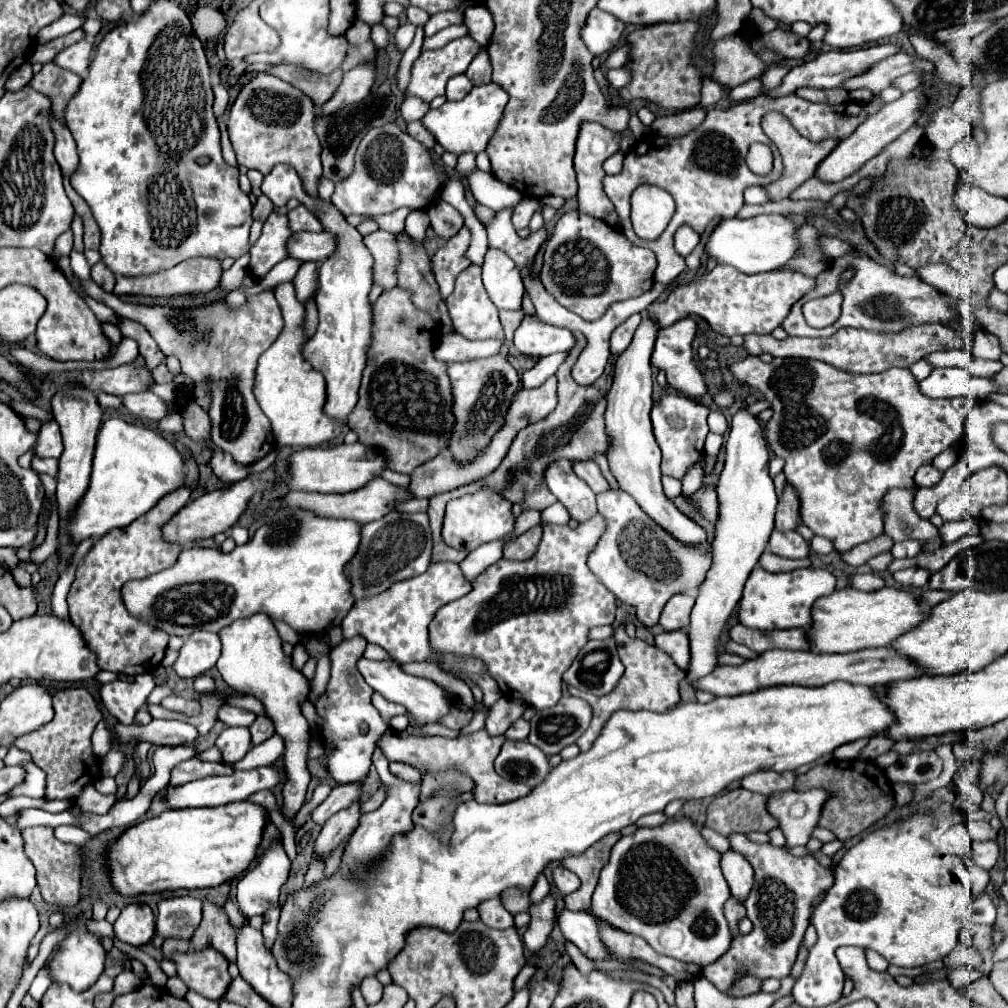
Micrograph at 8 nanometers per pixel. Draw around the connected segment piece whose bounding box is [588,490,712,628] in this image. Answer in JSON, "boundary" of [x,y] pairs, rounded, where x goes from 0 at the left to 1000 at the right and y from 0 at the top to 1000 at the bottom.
{"boundary":[[[599,488],[591,492],[593,498],[593,508],[599,510],[601,516],[601,524],[599,530],[595,532],[595,536],[591,538],[589,546],[583,552],[583,563],[595,573],[595,577],[619,599],[629,601],[631,603],[631,613],[641,621],[647,623],[653,619],[655,607],[659,603],[659,599],[663,597],[663,593],[671,587],[685,587],[690,585],[698,573],[702,563],[706,562],[704,558],[704,550],[698,548],[698,544],[683,544],[679,540],[675,540],[673,536],[669,536],[661,526],[657,526],[645,512],[641,512],[639,508],[635,508],[635,502],[629,498],[627,492],[623,492],[621,488]]]}

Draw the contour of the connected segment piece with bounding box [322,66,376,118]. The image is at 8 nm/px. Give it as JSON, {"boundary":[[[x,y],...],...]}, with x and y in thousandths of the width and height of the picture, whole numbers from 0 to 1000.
{"boundary":[[[355,65],[347,71],[343,71],[333,93],[319,105],[319,115],[321,117],[331,115],[337,107],[349,105],[349,103],[355,103],[357,99],[361,99],[367,93],[371,77],[373,77],[371,65]]]}

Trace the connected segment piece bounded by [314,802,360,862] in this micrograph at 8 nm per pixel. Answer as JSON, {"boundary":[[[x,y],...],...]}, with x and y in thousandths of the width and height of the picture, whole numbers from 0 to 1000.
{"boundary":[[[351,796],[347,802],[337,804],[335,808],[331,808],[319,821],[319,825],[315,827],[313,835],[312,835],[312,849],[317,853],[325,853],[327,847],[341,835],[345,833],[345,829],[349,829],[349,825],[353,823],[357,812],[357,802],[355,796]]]}

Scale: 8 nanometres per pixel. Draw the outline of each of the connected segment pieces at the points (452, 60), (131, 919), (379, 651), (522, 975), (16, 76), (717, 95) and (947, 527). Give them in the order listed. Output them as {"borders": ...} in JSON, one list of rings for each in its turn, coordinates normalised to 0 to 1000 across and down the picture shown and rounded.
{"borders":[[[[458,36],[458,38],[452,38],[448,40],[446,44],[442,44],[440,48],[437,50],[419,50],[417,56],[413,58],[413,62],[409,63],[409,71],[407,71],[407,81],[405,81],[405,87],[401,91],[403,97],[407,95],[413,95],[421,101],[429,101],[433,95],[440,95],[440,87],[442,87],[442,81],[452,75],[452,73],[460,73],[464,63],[468,62],[468,58],[476,52],[476,44],[472,44],[466,36]]],[[[145,897],[125,899],[113,915],[113,929],[129,938],[143,938],[153,929],[153,907]]],[[[365,638],[360,651],[367,655],[380,656],[385,653],[385,647],[381,647],[381,643],[377,643],[373,639]]],[[[522,956],[510,972],[511,981],[517,982],[525,973],[526,969],[528,969],[531,965],[532,965],[532,959],[526,956]]],[[[30,62],[22,63],[10,77],[8,77],[8,83],[6,83],[6,89],[12,91],[12,89],[20,89],[28,83],[28,79],[32,77],[32,67],[30,67]]],[[[698,77],[698,83],[696,83],[696,101],[694,105],[696,107],[704,107],[708,105],[712,99],[716,97],[716,85],[708,79],[708,77]]],[[[958,514],[958,516],[950,516],[950,518],[937,518],[937,522],[931,524],[933,526],[933,536],[937,540],[948,538],[950,534],[958,532],[962,526],[966,528],[966,516]]]]}

